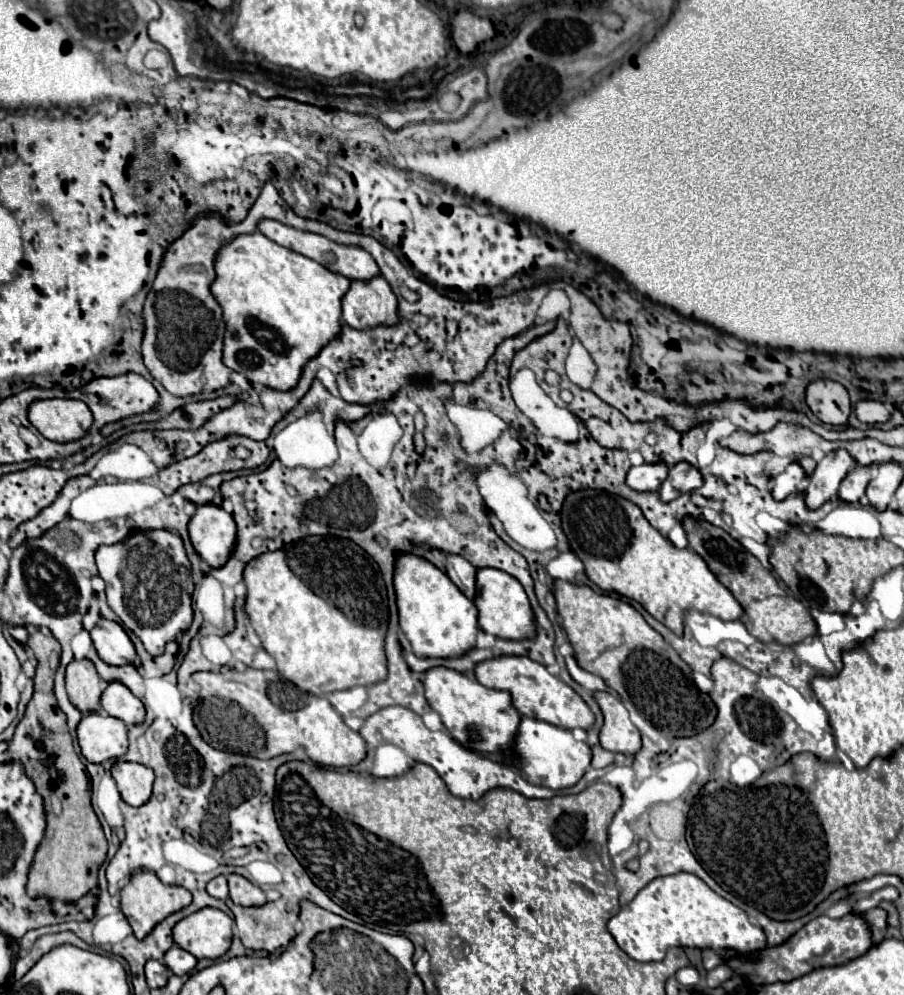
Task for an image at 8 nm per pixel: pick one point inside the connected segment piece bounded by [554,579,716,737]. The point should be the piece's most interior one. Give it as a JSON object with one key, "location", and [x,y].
{"location":[610,638]}

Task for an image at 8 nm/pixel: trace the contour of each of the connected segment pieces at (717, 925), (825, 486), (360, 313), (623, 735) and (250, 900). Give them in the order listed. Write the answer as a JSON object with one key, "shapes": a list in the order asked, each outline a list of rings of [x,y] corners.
{"shapes":[[[[676,873],[650,881],[632,903],[624,905],[610,921],[608,929],[616,943],[636,961],[660,961],[670,947],[736,949],[754,951],[766,947],[766,935],[750,925],[748,915],[716,895],[700,877]]],[[[838,449],[828,453],[810,475],[810,487],[806,489],[806,505],[810,509],[818,509],[822,503],[834,499],[838,495],[838,487],[846,473],[850,471],[854,459],[846,449]]],[[[374,275],[370,281],[352,279],[348,293],[342,297],[342,319],[354,329],[370,325],[394,325],[396,297],[382,275]]],[[[594,693],[596,703],[602,709],[604,725],[600,729],[600,745],[612,753],[634,755],[640,749],[640,731],[630,721],[626,707],[610,693]]],[[[228,875],[226,879],[228,879],[228,887],[230,887],[230,897],[236,905],[252,907],[252,905],[262,905],[266,901],[264,891],[258,885],[244,879],[242,875]]]]}

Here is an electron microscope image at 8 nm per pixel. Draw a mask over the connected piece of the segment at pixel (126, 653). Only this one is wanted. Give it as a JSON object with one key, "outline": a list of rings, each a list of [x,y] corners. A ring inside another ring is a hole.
{"outline":[[[100,617],[94,631],[92,631],[92,637],[106,647],[104,651],[98,651],[98,655],[108,665],[132,663],[132,659],[136,655],[134,645],[132,645],[126,629],[122,625],[118,625],[116,621]]]}

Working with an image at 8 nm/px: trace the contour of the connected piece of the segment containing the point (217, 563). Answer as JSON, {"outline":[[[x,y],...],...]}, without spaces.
{"outline":[[[198,505],[188,523],[188,533],[194,549],[210,567],[222,567],[236,541],[236,523],[220,505]]]}

